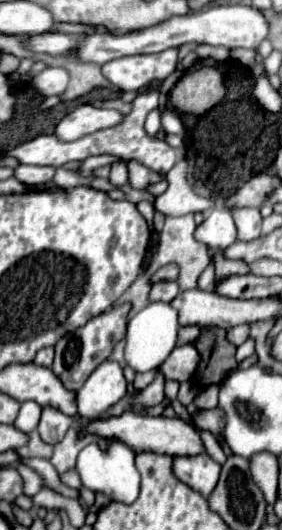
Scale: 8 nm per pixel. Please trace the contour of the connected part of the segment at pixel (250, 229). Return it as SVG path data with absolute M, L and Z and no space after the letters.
M232 209L238 229L238 241L254 241L260 237L262 215L258 209Z

